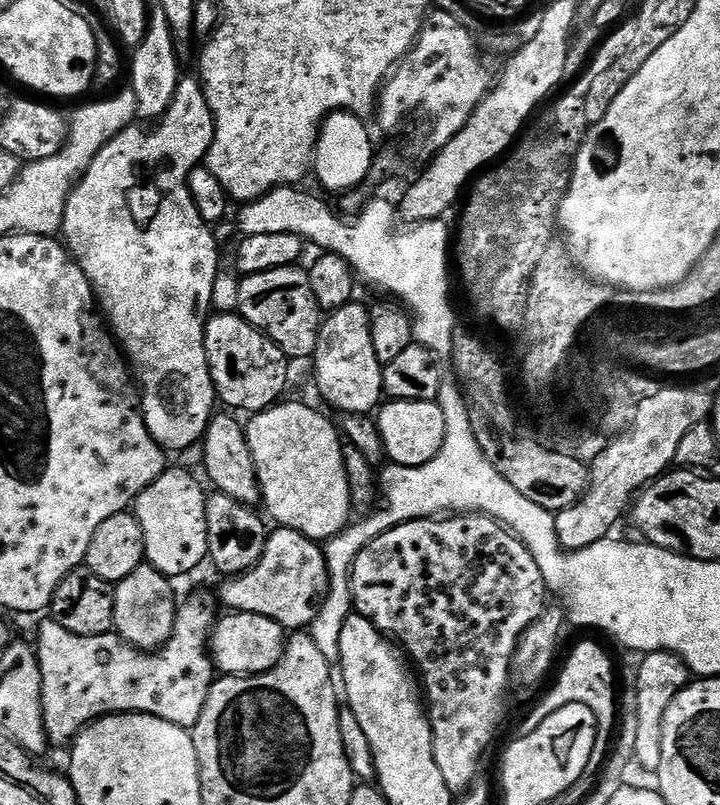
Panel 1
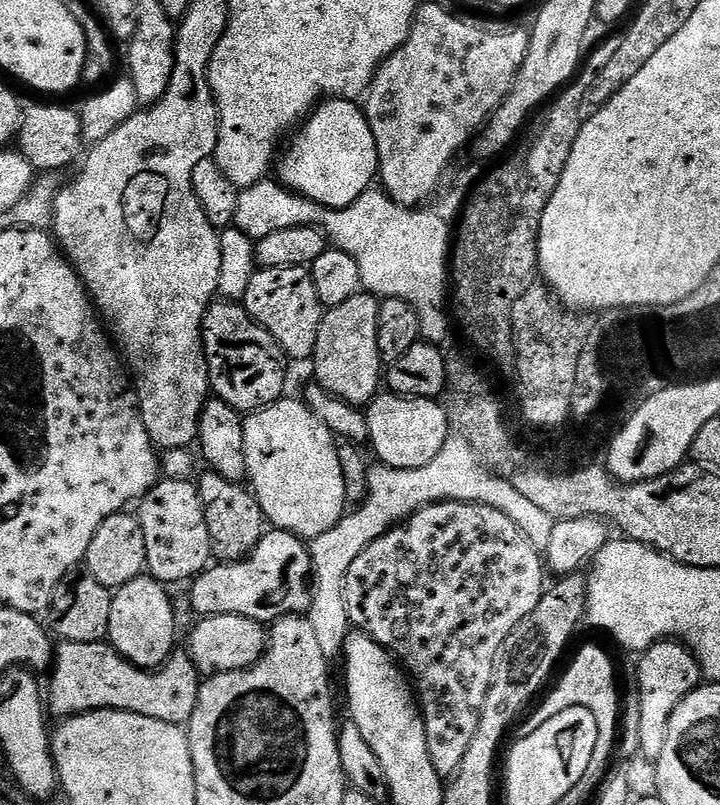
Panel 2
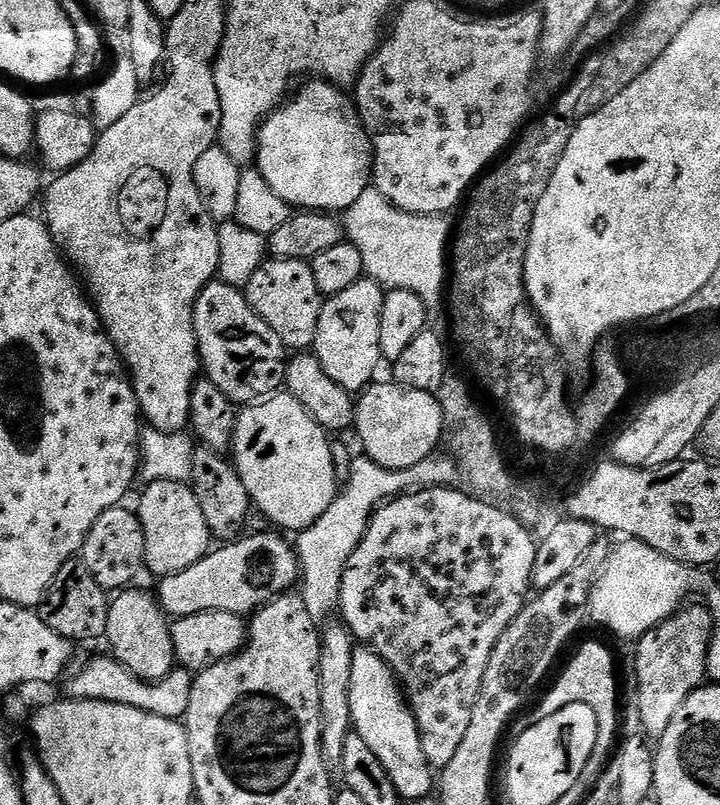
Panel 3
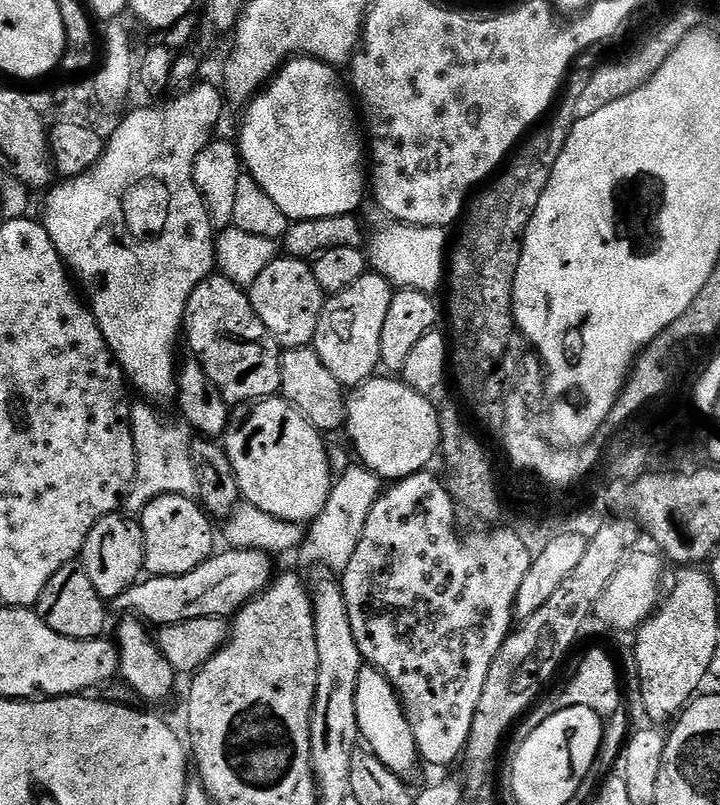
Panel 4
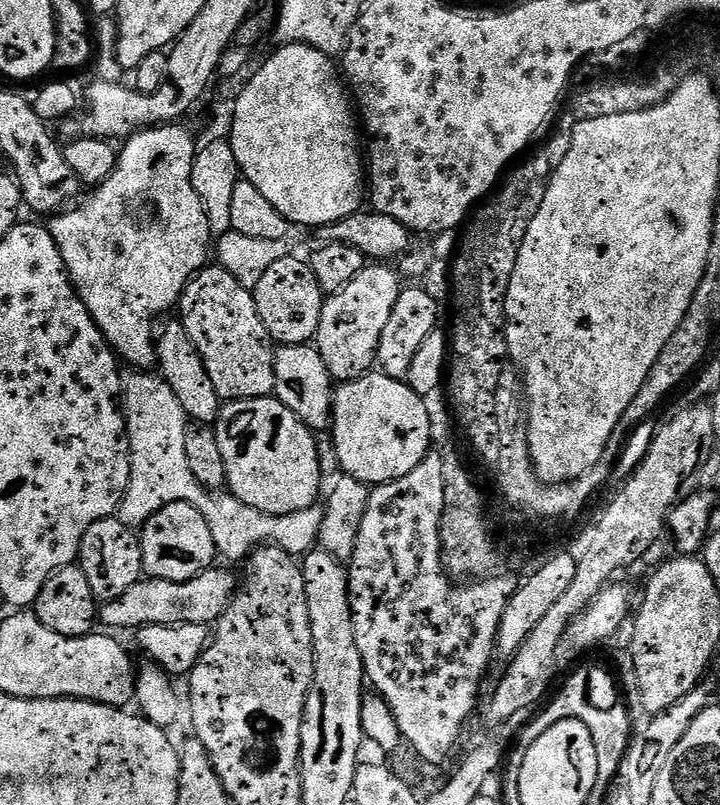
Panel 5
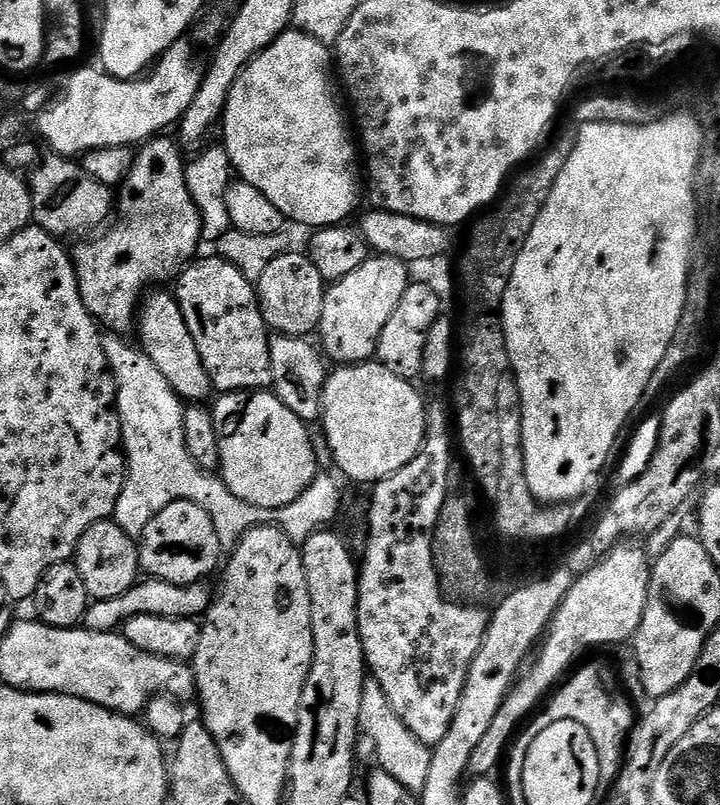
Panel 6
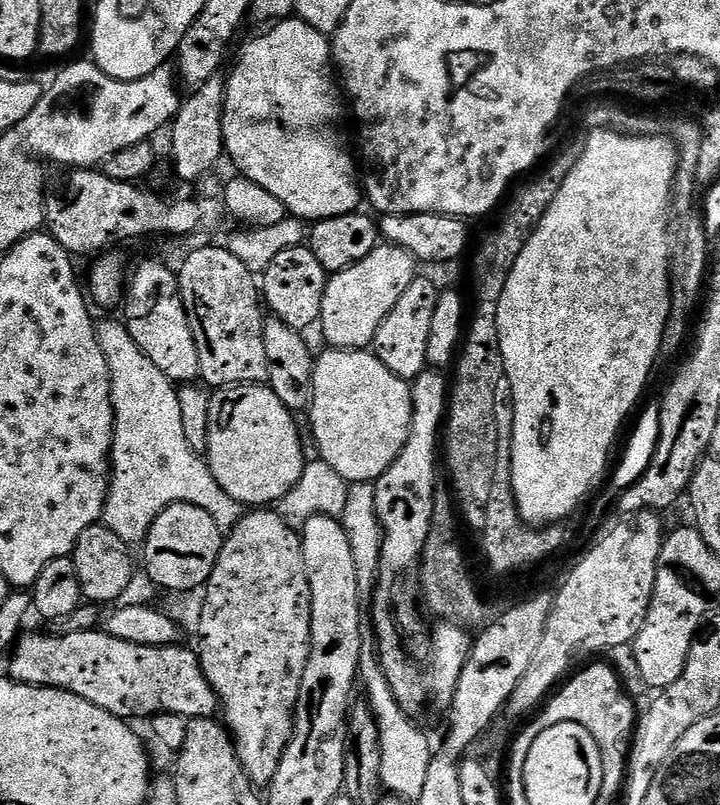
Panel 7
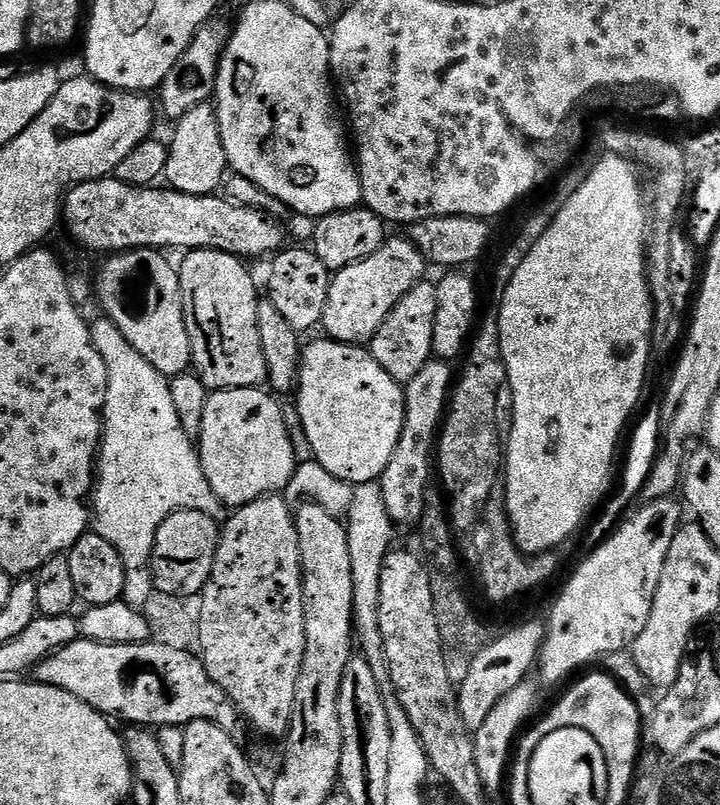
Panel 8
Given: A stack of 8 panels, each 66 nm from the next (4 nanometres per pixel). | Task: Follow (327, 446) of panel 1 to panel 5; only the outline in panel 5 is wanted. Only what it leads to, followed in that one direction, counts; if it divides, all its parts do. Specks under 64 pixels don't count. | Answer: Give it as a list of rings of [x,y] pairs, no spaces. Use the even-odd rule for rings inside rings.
[[[275,395],[259,396],[253,400],[230,400],[220,409],[220,417],[214,425],[218,434],[218,446],[226,462],[226,488],[246,506],[262,510],[266,514],[290,514],[317,503],[320,492],[320,452],[316,449],[317,437]]]

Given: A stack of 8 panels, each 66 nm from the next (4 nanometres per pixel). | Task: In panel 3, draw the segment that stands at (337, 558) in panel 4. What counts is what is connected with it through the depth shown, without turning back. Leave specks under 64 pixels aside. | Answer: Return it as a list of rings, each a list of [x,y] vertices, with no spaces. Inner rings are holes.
[[[357,454],[348,468],[348,481],[343,481],[342,487],[337,491],[334,502],[310,527],[295,537],[294,547],[296,556],[300,560],[302,573],[302,595],[304,605],[318,622],[324,622],[331,612],[335,613],[340,606],[340,583],[344,577],[344,569],[348,567],[350,554],[362,542],[368,529],[368,523],[373,514],[382,504],[395,500],[410,492],[422,488],[446,488],[457,479],[458,469],[451,455],[433,454],[427,456],[409,468],[383,468],[373,462],[370,457]]]

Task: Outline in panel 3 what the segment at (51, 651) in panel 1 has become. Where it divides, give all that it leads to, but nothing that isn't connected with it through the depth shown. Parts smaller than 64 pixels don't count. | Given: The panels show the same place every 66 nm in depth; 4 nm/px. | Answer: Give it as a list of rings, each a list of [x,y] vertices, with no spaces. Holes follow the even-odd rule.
[[[107,655],[104,656],[98,657],[97,660],[90,661],[89,664],[69,682],[67,695],[71,697],[71,699],[101,700],[102,702],[125,704],[126,706],[134,706],[143,712],[158,714],[162,718],[170,718],[171,720],[180,720],[186,714],[186,710],[190,706],[190,690],[192,689],[194,679],[193,673],[187,672],[184,668],[177,667],[166,678],[149,682],[139,680],[134,674],[127,672],[117,660],[111,659]]]

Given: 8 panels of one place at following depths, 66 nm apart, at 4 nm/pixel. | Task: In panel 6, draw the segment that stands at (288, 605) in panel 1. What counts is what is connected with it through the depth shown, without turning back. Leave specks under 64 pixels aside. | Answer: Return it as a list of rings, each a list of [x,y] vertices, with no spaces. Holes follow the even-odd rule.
[[[151,578],[141,579],[133,588],[126,590],[118,598],[105,600],[92,600],[84,615],[83,627],[92,632],[115,632],[123,625],[124,621],[134,618],[138,614],[154,614],[162,618],[193,618],[203,617],[211,604],[213,593],[208,592],[209,585],[201,582],[198,584],[171,584]]]

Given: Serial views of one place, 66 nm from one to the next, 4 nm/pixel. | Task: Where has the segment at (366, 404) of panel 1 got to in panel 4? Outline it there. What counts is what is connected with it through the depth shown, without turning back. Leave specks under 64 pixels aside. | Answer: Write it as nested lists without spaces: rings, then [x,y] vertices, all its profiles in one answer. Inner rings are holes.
[[[369,270],[354,282],[354,286],[346,286],[346,290],[324,301],[314,347],[318,358],[322,358],[322,366],[326,366],[345,389],[365,384],[377,375],[376,368],[381,367],[382,322],[386,322],[386,313],[390,311],[393,291],[387,278]]]

